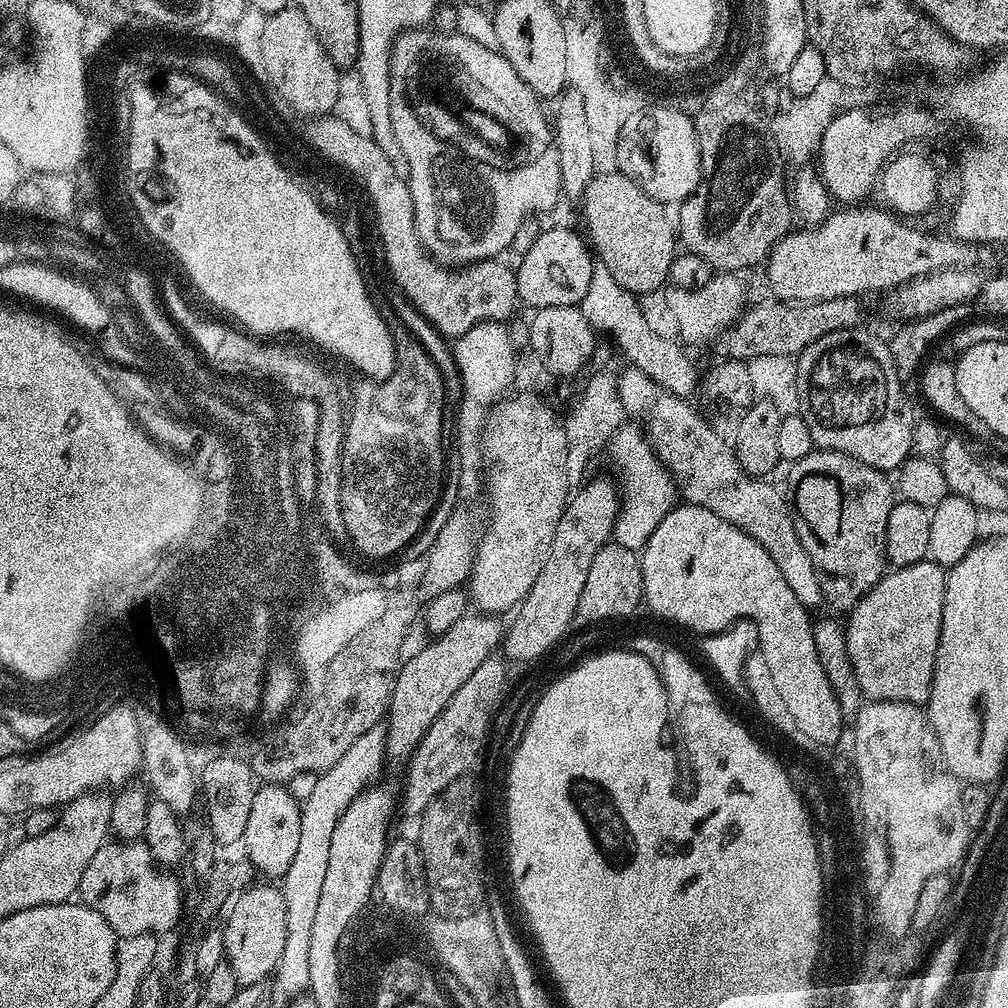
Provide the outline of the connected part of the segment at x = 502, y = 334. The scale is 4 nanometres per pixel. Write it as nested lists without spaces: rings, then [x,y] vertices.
[[[495,320],[475,324],[473,328],[466,330],[466,334],[455,337],[451,345],[456,369],[460,372],[463,395],[467,399],[469,396],[476,404],[491,405],[497,397],[509,391],[507,388],[511,386],[512,379],[516,376],[516,352],[512,349],[512,340],[504,327],[503,323]]]

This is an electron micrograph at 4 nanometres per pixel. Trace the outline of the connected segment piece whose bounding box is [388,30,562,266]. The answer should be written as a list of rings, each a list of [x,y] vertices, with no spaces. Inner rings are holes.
[[[409,30],[401,32],[392,43],[392,55],[388,57],[388,70],[392,77],[394,87],[390,90],[390,122],[394,130],[394,136],[398,140],[398,145],[406,154],[409,163],[409,178],[407,180],[410,186],[410,194],[414,198],[414,222],[416,223],[416,233],[421,244],[424,245],[424,251],[429,256],[441,261],[451,262],[456,266],[467,266],[477,264],[479,260],[490,260],[499,257],[500,252],[504,252],[516,240],[516,235],[520,232],[520,227],[524,224],[524,219],[531,212],[548,212],[556,203],[561,203],[562,193],[560,191],[560,174],[546,174],[546,180],[540,174],[538,166],[520,170],[520,172],[496,172],[486,166],[478,164],[462,164],[462,162],[444,162],[438,160],[438,144],[432,142],[432,138],[424,136],[412,136],[412,134],[400,134],[400,132],[424,132],[420,130],[420,124],[412,120],[408,106],[404,104],[402,98],[402,82],[400,78],[407,78],[409,82],[417,79],[418,70],[423,69],[426,60],[440,60],[440,62],[452,62],[452,64],[466,64],[468,70],[476,70],[476,80],[480,82],[480,94],[478,102],[494,102],[496,108],[514,108],[522,110],[522,122],[528,132],[553,132],[553,125],[549,117],[544,117],[544,112],[540,109],[541,101],[535,92],[522,82],[522,78],[510,66],[510,62],[499,52],[490,50],[474,38],[467,34],[461,34],[459,31],[452,34],[440,34],[433,30]]]

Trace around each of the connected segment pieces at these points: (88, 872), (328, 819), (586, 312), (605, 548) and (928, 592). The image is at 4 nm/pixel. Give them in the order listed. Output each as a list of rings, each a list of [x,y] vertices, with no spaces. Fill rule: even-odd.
[[[143,839],[101,844],[98,854],[94,854],[94,858],[90,858],[90,862],[84,867],[78,896],[85,906],[98,910],[98,914],[106,918],[106,922],[118,936],[132,936],[147,932],[162,934],[166,931],[172,915],[182,907],[180,880],[171,871],[161,867]]]
[[[379,724],[362,734],[334,766],[317,775],[313,793],[301,803],[301,833],[298,834],[297,853],[280,882],[286,903],[287,932],[282,958],[270,978],[273,1005],[288,1006],[293,1000],[303,997],[308,989],[311,927],[314,926],[315,911],[318,910],[319,895],[322,894],[323,879],[326,878],[334,828],[340,815],[358,793],[377,781],[375,779],[386,757],[387,729]]]
[[[598,258],[592,263],[590,284],[578,307],[595,331],[608,332],[614,338],[631,367],[642,370],[665,391],[689,399],[696,390],[698,372],[685,352],[687,349],[677,339],[666,338],[654,330],[636,300],[637,295],[619,286]]]
[[[615,542],[603,544],[594,554],[594,562],[590,562],[590,570],[586,573],[586,582],[582,585],[582,595],[578,597],[576,620],[588,626],[600,626],[603,620],[624,620],[637,598],[642,598],[643,582],[640,558],[635,548],[627,548]]]
[[[925,558],[910,566],[893,567],[885,571],[881,580],[847,613],[848,620],[846,619],[844,630],[846,650],[850,650],[850,662],[854,662],[854,674],[858,678],[861,693],[869,701],[885,700],[917,706],[927,705],[942,630],[942,606],[945,594],[945,569],[930,558]]]

